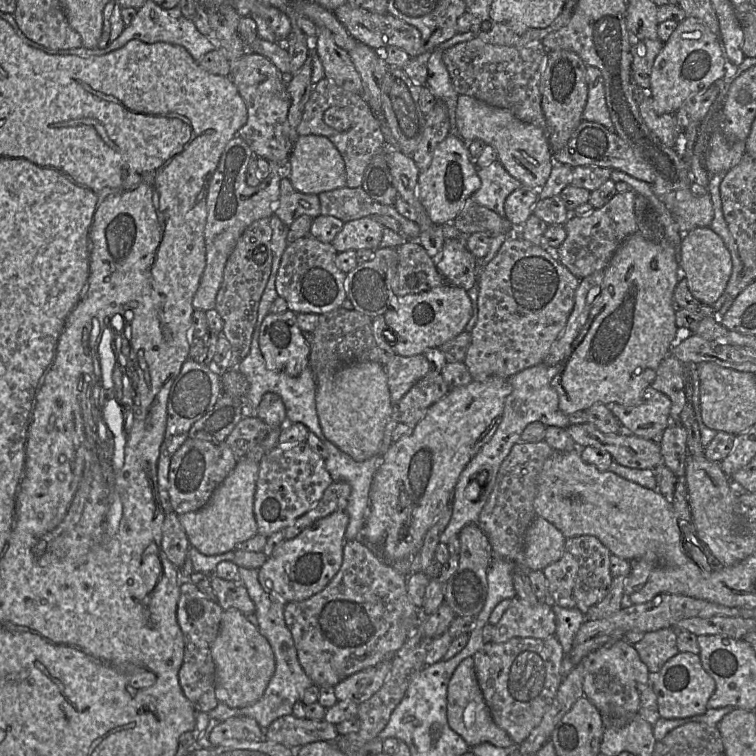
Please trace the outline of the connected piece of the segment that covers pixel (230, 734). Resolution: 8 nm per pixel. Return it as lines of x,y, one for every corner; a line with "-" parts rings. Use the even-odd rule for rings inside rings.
236,716
219,722
210,733
212,745
220,746
227,740
261,741
264,729
255,719
247,716

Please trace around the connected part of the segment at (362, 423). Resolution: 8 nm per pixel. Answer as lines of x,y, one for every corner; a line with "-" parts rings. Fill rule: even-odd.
380,362
345,365
333,377
317,379
316,410
324,435
356,461
379,454
385,427
392,415
387,374

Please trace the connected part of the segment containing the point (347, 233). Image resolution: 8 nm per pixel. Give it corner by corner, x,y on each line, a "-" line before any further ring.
363,217
344,223
342,230
332,241
338,253
348,250
379,248
384,227
372,217

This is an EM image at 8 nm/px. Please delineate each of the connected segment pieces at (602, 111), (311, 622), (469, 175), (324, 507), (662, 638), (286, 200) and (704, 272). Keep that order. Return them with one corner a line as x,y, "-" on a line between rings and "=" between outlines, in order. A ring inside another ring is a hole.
587,66
587,84
588,96
585,108
583,110
583,121
596,122
610,131
614,131
614,125
611,120
604,92
604,81
601,71
593,66
=
346,540
343,560
336,575
318,593
285,605
285,623
290,630
298,660
314,685
335,686
346,677
393,658
417,628
424,615
407,593
407,576
383,561
362,540
=
449,134
436,147
431,164
421,171
418,178
418,194
431,221
437,225
454,221
466,200
481,186
476,161
470,155
468,145
457,135
=
333,481
325,490
321,499
305,514
300,516
293,525
285,528
285,539
299,535
306,527
316,520
326,517
335,511
346,510
351,494
351,486
345,481
=
664,628
647,632
638,643
634,644
641,660
652,675
657,675
664,664
679,653
678,631
675,628
=
284,175
280,182
280,197
274,214
288,227
302,215
315,219
321,215
319,197
316,194
304,194
297,191
289,176
=
711,227
695,228
684,234
679,247
679,266
692,295
701,303
711,306
724,294
733,269
729,250

